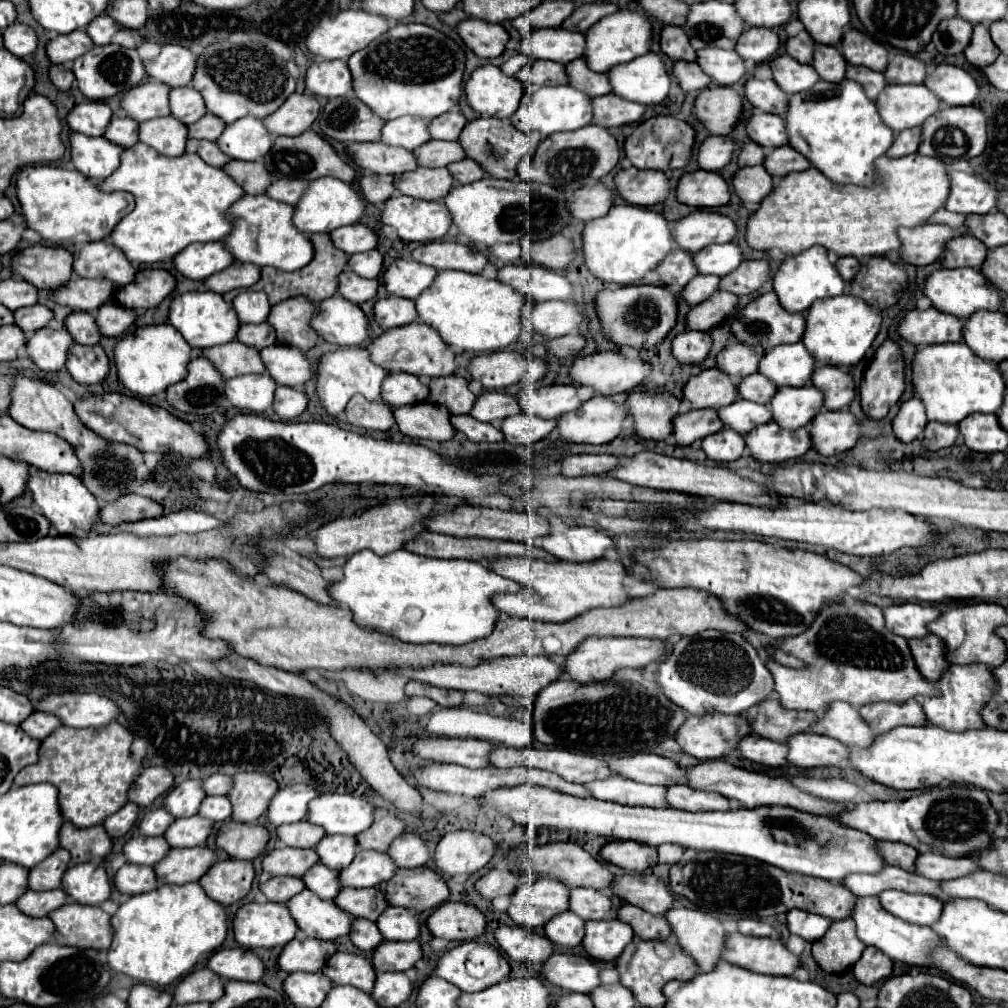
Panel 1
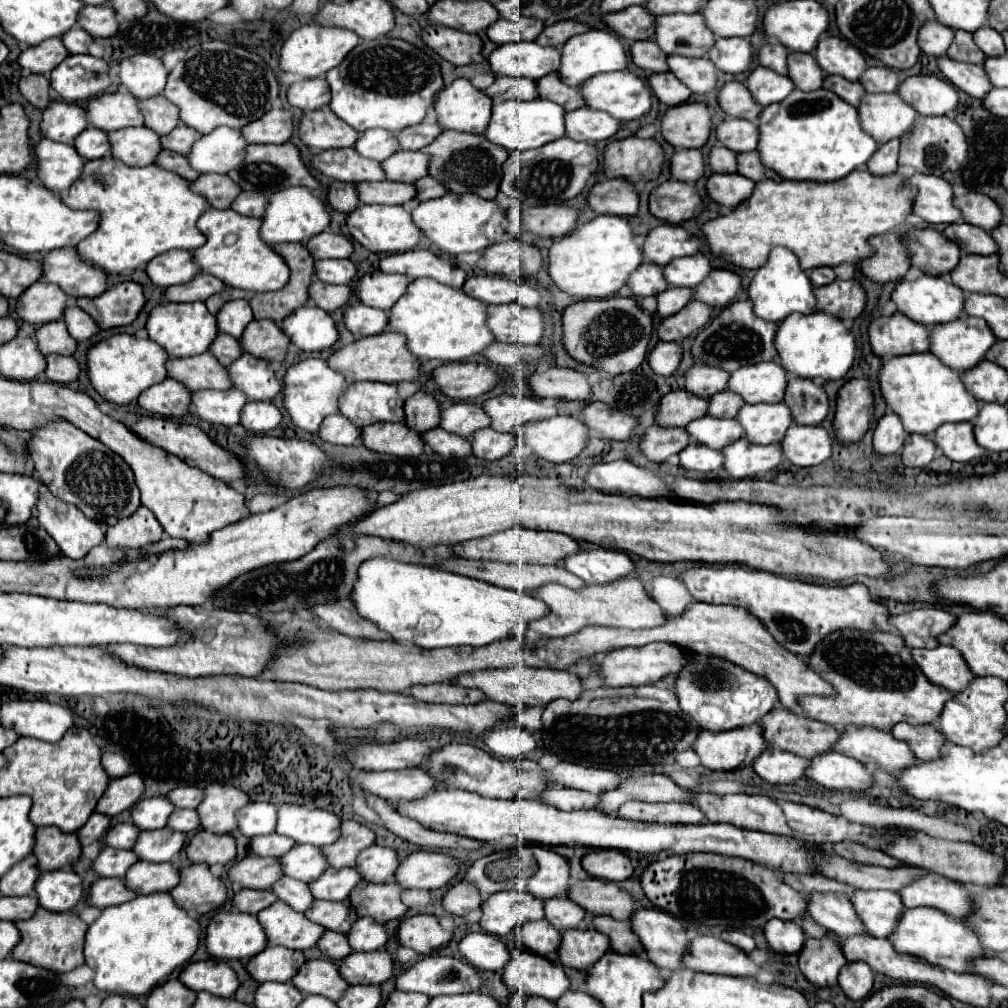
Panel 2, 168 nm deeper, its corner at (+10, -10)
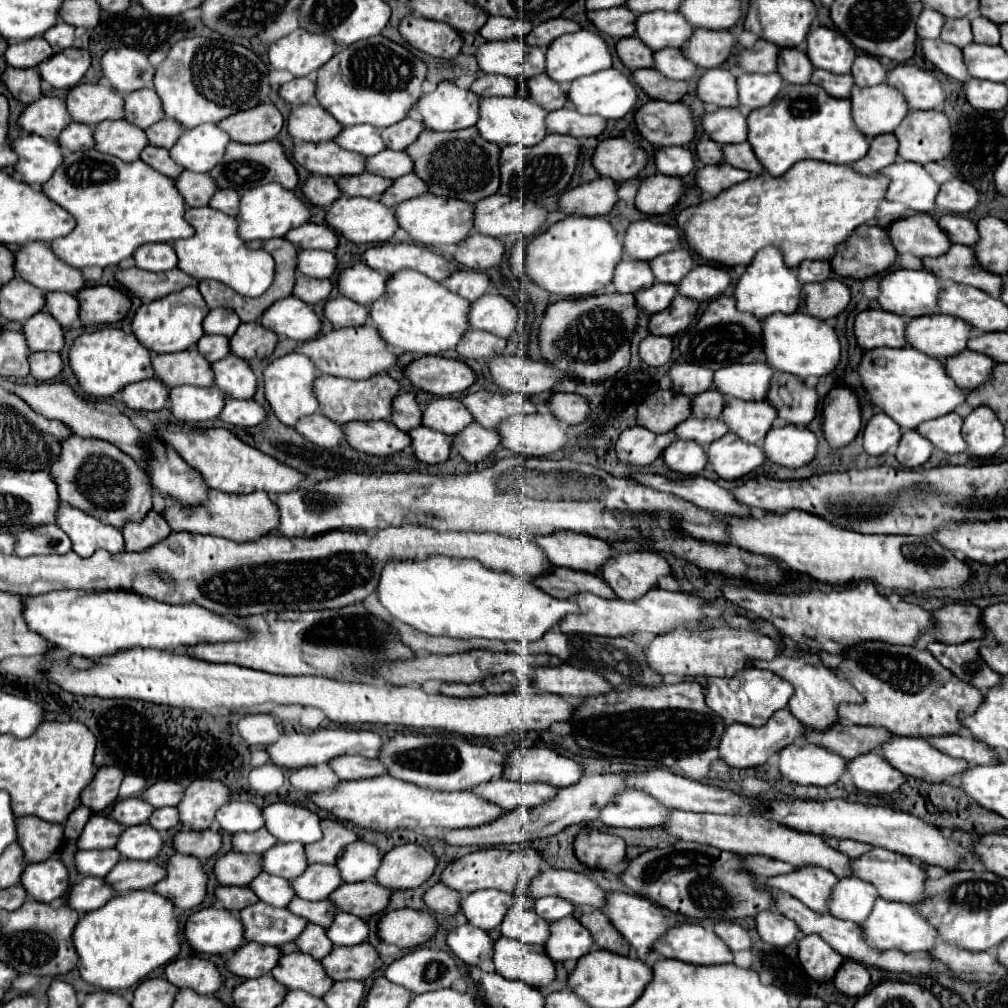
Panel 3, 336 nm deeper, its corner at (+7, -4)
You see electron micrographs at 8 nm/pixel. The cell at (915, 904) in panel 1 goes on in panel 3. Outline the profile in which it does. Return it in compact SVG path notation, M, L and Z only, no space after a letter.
M841 878L837 882L837 890L833 890L829 914L859 924L869 916L877 898L877 890L869 882L859 878Z

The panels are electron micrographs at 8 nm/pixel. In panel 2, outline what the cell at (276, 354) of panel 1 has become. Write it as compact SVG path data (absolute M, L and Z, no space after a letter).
M244 354L228 366L228 372L234 388L242 390L250 400L272 400L282 390L280 380L262 358Z

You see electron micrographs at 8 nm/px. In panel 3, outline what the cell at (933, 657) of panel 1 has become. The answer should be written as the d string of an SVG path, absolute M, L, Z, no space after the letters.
M985 638L969 640L963 644L933 642L927 648L957 678L961 678L963 682L985 692L985 690L989 690L989 686L997 686L997 682L1001 682L1001 674L991 670L987 666L987 662L981 658L981 654L977 654L977 650L981 646L985 646Z

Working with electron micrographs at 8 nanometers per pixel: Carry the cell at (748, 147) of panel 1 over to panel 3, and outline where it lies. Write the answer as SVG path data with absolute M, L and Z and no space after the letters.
M701 138L697 142L697 158L703 162L703 164L719 164L723 160L723 154L721 154L721 146L709 138Z

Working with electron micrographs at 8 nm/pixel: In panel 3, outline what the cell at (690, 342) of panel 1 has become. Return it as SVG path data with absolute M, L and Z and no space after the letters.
M649 334L645 340L639 344L639 358L647 366L663 366L669 362L673 352L673 342L671 338L665 336L653 336Z

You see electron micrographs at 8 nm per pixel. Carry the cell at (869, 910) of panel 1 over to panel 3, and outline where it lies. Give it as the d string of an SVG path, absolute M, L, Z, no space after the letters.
M799 866L793 870L793 874L767 878L765 884L801 900L815 912L829 912L829 898L837 880L839 878L835 874L821 870L821 866Z

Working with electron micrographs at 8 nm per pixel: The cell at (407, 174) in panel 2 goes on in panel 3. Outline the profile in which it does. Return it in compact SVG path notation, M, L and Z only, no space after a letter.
M381 150L379 154L365 158L365 172L377 174L377 176L383 176L389 180L409 174L411 170L413 170L413 160L405 152Z

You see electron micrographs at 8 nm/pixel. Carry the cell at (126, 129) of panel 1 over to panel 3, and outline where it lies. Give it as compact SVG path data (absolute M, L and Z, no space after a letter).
M71 122L65 132L61 132L57 136L57 144L61 146L61 150L69 150L69 152L77 152L77 150L89 150L93 148L93 132L89 126L79 124L79 122Z

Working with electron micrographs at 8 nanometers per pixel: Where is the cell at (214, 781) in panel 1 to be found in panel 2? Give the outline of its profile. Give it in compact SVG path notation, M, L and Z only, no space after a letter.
M198 786L176 788L168 794L168 798L176 808L198 808L198 804L202 802L202 788Z

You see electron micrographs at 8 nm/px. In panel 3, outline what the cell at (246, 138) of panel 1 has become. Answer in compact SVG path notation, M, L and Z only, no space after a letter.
M201 124L183 134L175 146L169 148L173 162L191 172L209 172L221 162L229 136L215 124Z

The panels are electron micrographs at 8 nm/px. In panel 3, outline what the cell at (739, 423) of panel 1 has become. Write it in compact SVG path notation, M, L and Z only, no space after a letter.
M689 416L673 432L681 440L693 440L693 442L699 442L701 446L707 448L711 442L715 442L721 436L725 436L729 430L727 430L725 422L721 422L721 418L699 420L695 416Z

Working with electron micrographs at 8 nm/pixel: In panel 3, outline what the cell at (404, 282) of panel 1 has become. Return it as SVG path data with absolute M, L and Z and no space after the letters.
M357 262L357 264L341 270L335 286L341 296L345 296L357 304L369 306L385 294L385 280L387 280L385 274L371 270L363 262Z

